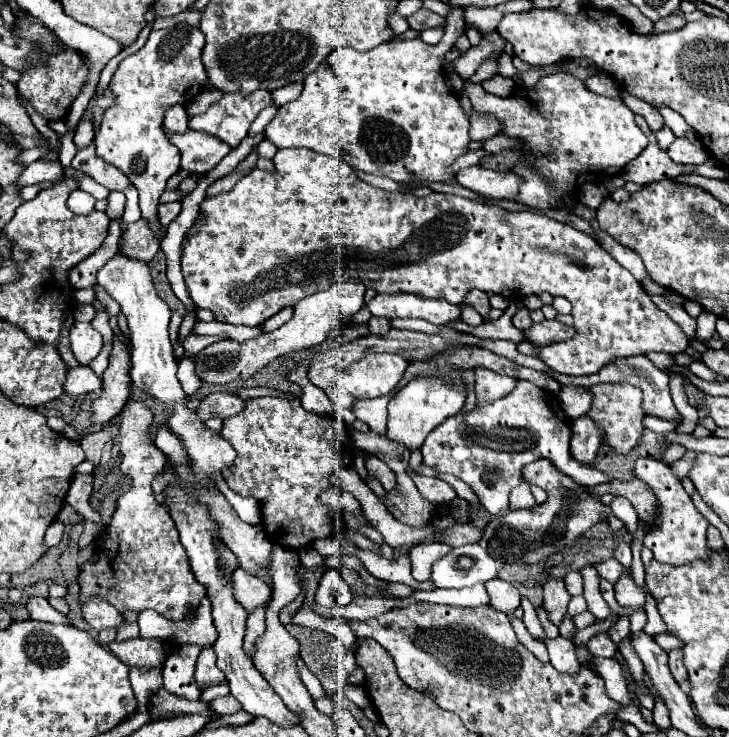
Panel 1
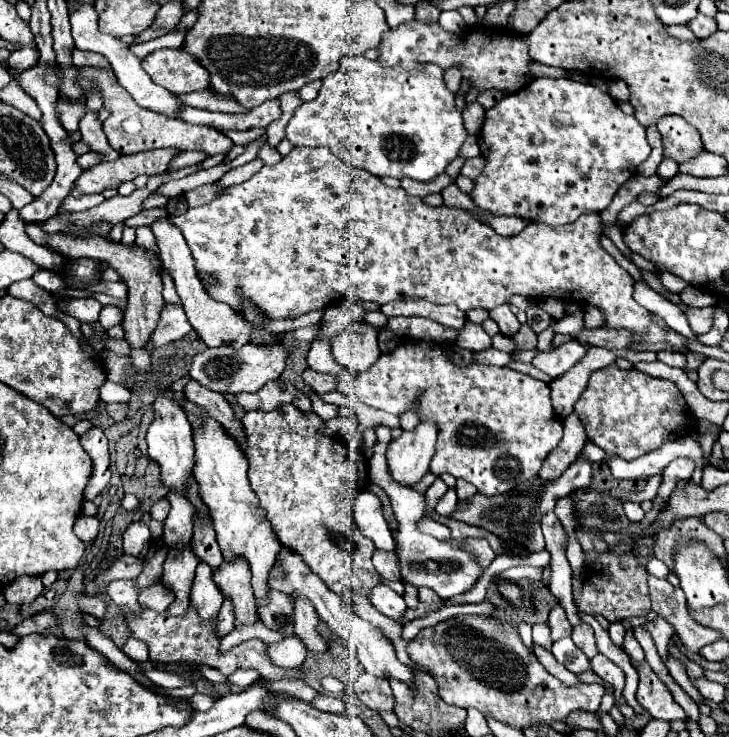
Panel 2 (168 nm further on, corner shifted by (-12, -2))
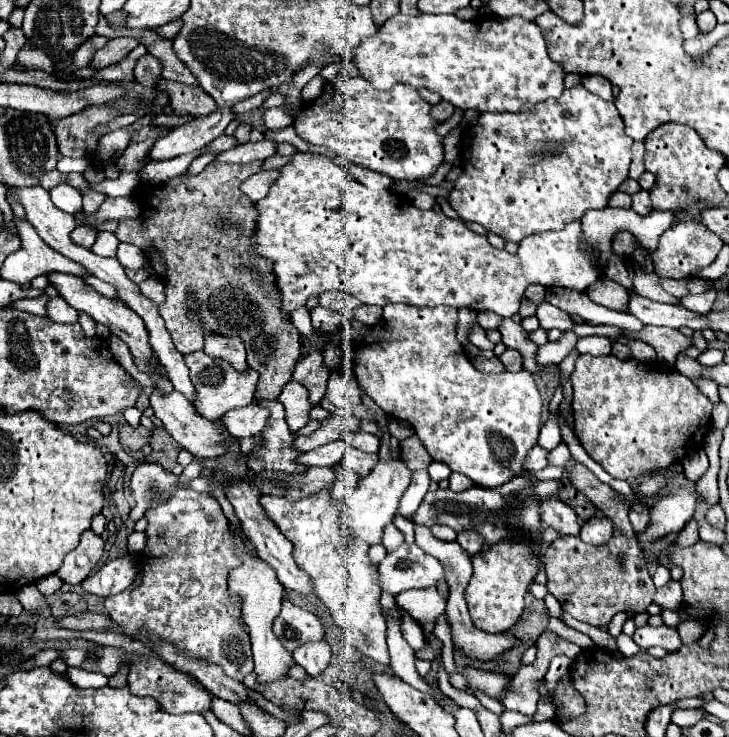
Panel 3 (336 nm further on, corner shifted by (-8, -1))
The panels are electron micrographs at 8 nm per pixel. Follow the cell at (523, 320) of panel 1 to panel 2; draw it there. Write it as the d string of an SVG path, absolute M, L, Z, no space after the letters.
M524 324L522 330L514 336L514 342L516 342L516 352L532 350L532 348L536 348L536 332Z

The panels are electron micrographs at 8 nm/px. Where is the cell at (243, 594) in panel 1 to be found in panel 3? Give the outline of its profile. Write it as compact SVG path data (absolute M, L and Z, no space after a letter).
M284 599L282 611L274 621L274 633L288 651L294 651L306 641L318 641L324 637L324 627L316 615Z

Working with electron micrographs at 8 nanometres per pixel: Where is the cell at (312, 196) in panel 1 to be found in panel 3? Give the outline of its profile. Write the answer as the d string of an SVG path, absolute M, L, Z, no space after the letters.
M294 151L290 155L290 163L286 163L282 169L280 169L280 175L278 179L270 185L270 191L264 199L256 201L254 203L254 209L258 209L258 217L256 217L256 231L252 235L252 245L256 249L256 253L260 257L266 257L270 263L272 263L272 273L276 277L276 287L280 291L280 299L282 299L282 305L280 305L280 311L286 315L286 321L290 321L292 313L300 307L306 305L306 301L310 297L320 297L324 291L344 291L344 293L350 293L354 297L358 297L364 305L378 305L378 307L384 307L388 303L408 303L408 305L416 305L416 307L438 307L438 305L450 305L450 307L468 307L468 309L474 309L476 313L480 311L494 311L498 313L500 317L504 315L514 315L518 313L520 309L520 299L526 291L528 285L534 285L534 283L540 283L544 287L564 287L564 289L576 289L576 291L586 291L588 285L592 285L594 281L598 281L602 277L600 273L600 267L596 265L594 257L590 255L590 251L584 249L584 233L582 233L582 223L576 219L572 223L568 223L562 231L548 231L548 233L532 233L532 237L524 237L524 241L520 241L518 245L518 251L516 255L510 255L506 249L496 249L494 245L490 245L490 241L484 237L484 235L478 235L474 231L470 231L468 227L464 227L462 221L458 219L450 219L442 213L436 213L436 211L422 211L418 207L414 207L406 197L400 197L400 195L394 195L390 193L388 189L382 189L382 191L372 191L368 187L364 187L362 183L358 183L356 179L350 177L350 173L340 167L332 157L328 155L322 155L322 153L304 153L304 151Z

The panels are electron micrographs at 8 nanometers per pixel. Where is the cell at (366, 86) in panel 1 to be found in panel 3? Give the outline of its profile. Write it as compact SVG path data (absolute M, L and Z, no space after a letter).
M336 75L324 83L318 99L304 105L294 119L294 129L304 141L326 147L354 165L396 181L422 181L432 177L444 161L442 135L436 131L440 121L432 115L432 109L434 105L424 101L418 89L410 85L394 85L390 91L380 91L360 75L352 79Z

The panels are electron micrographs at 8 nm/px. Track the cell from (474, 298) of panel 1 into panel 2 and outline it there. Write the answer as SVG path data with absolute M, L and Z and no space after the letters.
M508 304L490 310L490 318L500 326L500 332L502 332L504 336L514 336L514 334L522 328L522 324L520 324L520 322L516 320L516 316L510 312Z

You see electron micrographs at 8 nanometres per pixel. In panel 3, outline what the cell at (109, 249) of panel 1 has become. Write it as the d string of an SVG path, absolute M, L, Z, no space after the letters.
M208 153L208 155L202 155L202 157L198 157L198 159L194 159L192 161L192 165L190 165L190 169L188 169L188 175L196 175L196 173L202 173L204 171L204 167L210 163L210 161L214 161L214 153Z

